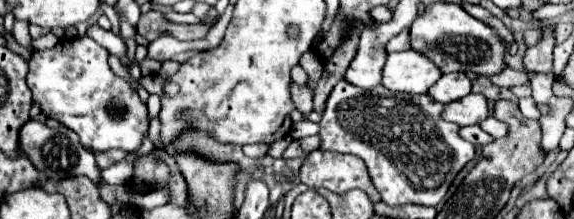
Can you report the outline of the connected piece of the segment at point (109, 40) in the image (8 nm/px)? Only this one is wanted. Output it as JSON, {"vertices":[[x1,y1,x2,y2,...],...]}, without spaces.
{"vertices":[[95,23,95,25,91,25,91,27,87,29,87,37,91,37,93,41,97,41,101,47,109,49,111,55,115,55,115,57,121,59,121,63,131,63,129,57,125,55,125,43,123,43,123,39,117,37,115,33,105,31,105,29,101,29,101,27]]}

